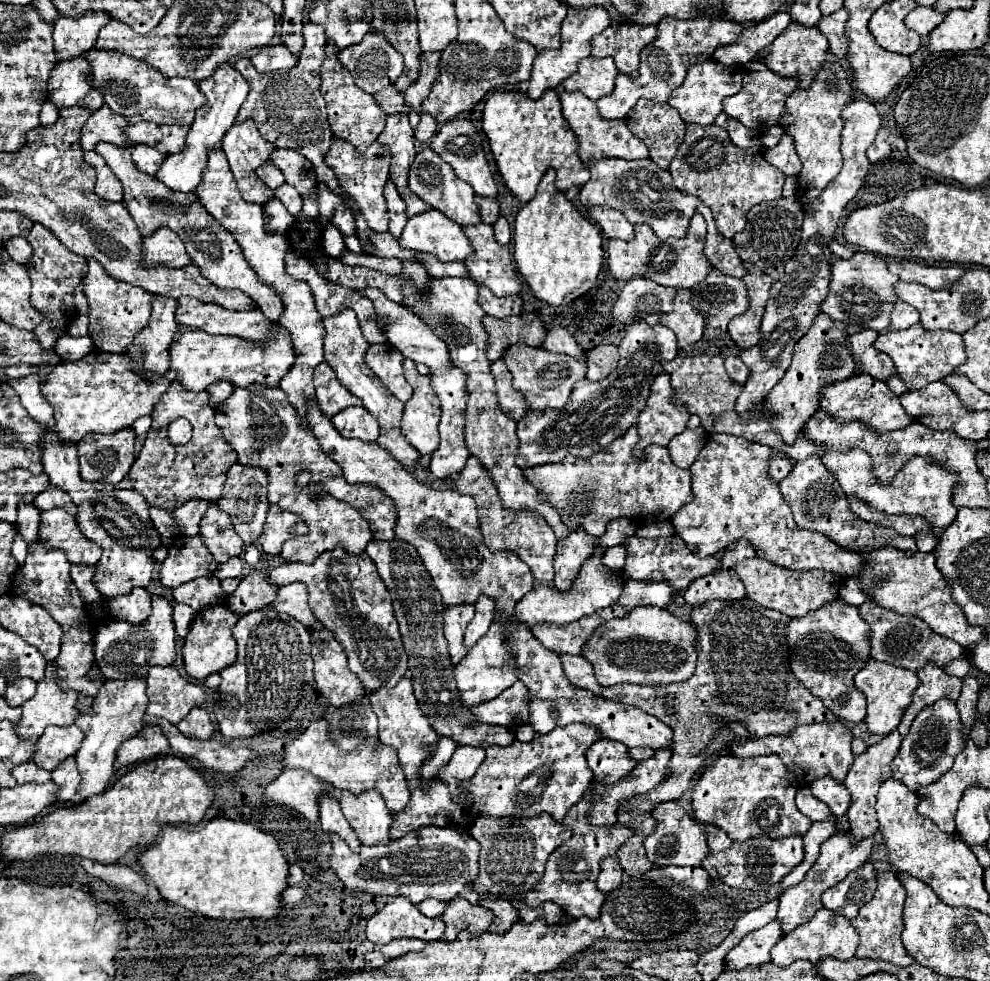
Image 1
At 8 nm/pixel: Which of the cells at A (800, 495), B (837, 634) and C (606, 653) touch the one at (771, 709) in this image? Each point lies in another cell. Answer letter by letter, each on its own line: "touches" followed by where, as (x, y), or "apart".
A: apart
B: touches (801, 681)
C: touches (649, 684)

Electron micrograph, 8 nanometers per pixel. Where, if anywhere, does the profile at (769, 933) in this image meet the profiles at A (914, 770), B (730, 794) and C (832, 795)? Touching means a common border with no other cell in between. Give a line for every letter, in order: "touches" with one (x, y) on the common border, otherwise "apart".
A: apart
B: apart
C: apart

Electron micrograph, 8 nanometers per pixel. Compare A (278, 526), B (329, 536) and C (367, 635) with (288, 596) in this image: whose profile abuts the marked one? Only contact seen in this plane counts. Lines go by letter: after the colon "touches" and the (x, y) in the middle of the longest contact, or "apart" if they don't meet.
A: apart
B: apart
C: touches (306, 600)

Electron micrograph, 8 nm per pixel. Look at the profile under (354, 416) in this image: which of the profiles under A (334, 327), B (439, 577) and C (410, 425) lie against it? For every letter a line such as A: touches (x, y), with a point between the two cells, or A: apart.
A: touches (374, 418)
B: touches (346, 437)
C: apart

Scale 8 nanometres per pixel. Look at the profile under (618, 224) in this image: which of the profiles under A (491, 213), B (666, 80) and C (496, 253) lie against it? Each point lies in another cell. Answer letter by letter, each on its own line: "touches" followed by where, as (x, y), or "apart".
A: apart
B: apart
C: apart

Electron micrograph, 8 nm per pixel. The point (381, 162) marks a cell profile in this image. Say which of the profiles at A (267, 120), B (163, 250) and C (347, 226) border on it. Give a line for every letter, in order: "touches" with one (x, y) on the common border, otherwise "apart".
A: touches (332, 171)
B: apart
C: touches (337, 208)

